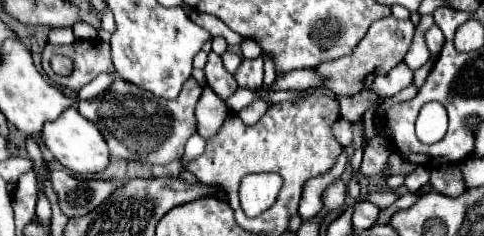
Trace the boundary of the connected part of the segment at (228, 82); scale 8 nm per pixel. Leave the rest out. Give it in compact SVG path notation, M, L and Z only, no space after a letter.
M208 53L208 61L204 65L204 75L206 75L206 83L222 99L228 99L238 89L234 75L224 69L222 59L216 53Z

